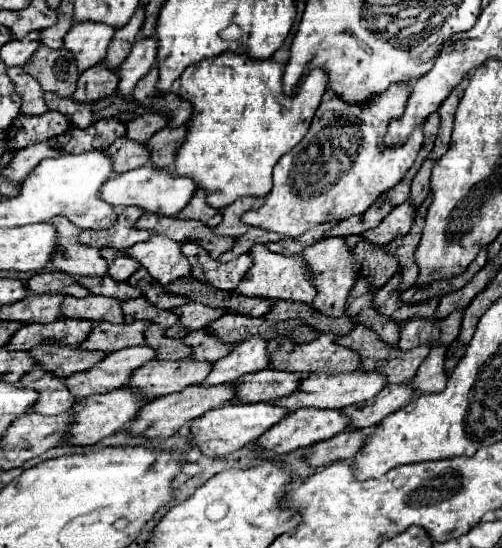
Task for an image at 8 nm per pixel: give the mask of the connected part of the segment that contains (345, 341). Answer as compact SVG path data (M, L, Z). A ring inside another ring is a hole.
M358 325L348 335L338 337L336 343L356 349L362 357L362 369L380 369L382 373L386 373L388 385L410 381L432 349L428 343L424 343L416 349L402 351L396 345L384 343L378 333L366 325Z

